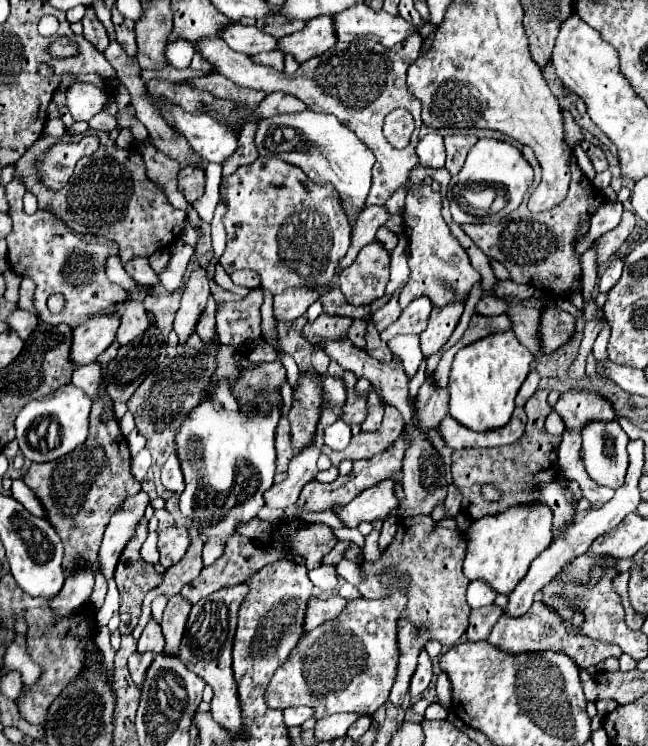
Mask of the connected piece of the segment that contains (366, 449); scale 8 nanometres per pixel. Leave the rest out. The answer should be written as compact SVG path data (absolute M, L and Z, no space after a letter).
M391 405L385 406L385 413L380 428L374 432L360 432L352 436L350 444L342 452L334 452L328 446L324 446L324 454L332 460L332 466L340 466L342 460L360 460L360 458L372 458L374 454L386 452L394 446L394 442L400 438L404 430L404 420L400 412Z

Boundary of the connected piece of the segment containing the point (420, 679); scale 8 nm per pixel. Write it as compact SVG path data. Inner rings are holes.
M422 650L420 660L418 660L418 668L416 668L416 672L412 674L412 680L410 680L410 694L420 696L428 688L430 680L432 680L432 662L430 662L428 652Z

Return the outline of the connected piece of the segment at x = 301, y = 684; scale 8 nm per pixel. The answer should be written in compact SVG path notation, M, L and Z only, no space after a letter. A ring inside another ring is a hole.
M386 570L380 574L382 583L394 583L394 590L388 598L380 600L366 600L358 598L348 602L340 618L332 622L324 622L316 630L304 634L302 644L292 650L290 658L276 670L272 676L268 688L266 688L266 704L270 708L288 708L288 706L312 706L316 710L316 718L330 716L334 712L360 712L360 714L374 714L390 694L390 688L396 682L396 670L398 670L398 618L402 610L406 608L406 596L404 591L408 584L408 578L396 570Z

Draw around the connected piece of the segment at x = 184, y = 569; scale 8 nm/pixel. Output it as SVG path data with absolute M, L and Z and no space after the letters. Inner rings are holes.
M186 528L186 530L188 530L188 536L190 536L190 546L188 546L184 558L182 558L178 564L166 568L162 582L146 594L144 604L142 604L140 622L138 622L138 626L134 628L134 632L132 632L134 638L141 636L146 622L148 622L150 616L152 616L152 614L150 614L150 602L152 602L160 592L164 592L164 594L168 594L168 596L178 594L178 592L182 590L182 586L188 584L192 578L196 578L196 576L200 574L200 570L202 570L202 540L200 540L200 532L198 532L196 528Z

